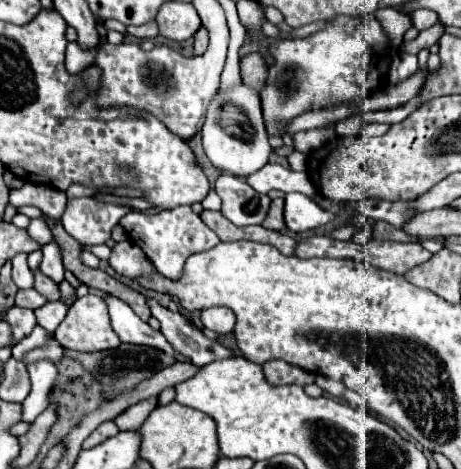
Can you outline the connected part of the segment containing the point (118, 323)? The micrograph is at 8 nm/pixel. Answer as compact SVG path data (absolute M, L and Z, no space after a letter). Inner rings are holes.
M105 294L103 300L107 304L107 312L109 312L109 318L111 318L111 326L113 326L115 334L119 336L121 342L153 346L153 348L159 348L159 350L175 356L177 360L183 360L183 358L179 358L179 354L173 352L173 348L169 346L169 342L165 340L165 336L161 332L153 330L147 322L143 322L131 310L131 306L127 306L123 300L119 300L113 294Z

